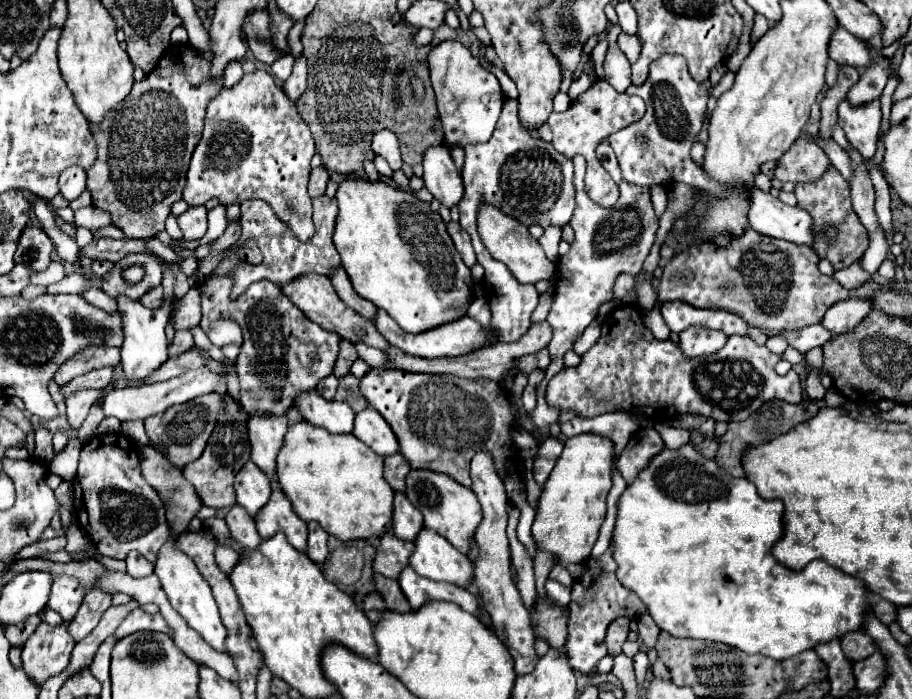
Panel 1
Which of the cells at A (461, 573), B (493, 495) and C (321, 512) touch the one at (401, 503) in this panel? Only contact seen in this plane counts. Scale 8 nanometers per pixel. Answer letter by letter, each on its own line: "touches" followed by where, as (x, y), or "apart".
A: touches (416, 534)
B: apart
C: touches (392, 511)

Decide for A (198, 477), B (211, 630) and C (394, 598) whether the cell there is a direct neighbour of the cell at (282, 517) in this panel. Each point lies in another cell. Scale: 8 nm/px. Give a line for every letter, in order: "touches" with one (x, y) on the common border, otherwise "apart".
A: apart
B: apart
C: apart

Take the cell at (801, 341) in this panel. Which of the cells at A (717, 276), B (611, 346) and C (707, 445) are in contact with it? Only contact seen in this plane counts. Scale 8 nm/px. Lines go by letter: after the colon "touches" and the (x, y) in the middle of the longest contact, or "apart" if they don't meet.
A: touches (801, 328)
B: touches (796, 349)
C: apart

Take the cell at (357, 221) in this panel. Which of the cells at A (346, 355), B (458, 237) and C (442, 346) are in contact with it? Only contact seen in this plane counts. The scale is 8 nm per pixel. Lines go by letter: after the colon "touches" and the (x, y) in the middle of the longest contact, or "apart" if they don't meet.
A: apart
B: touches (455, 247)
C: touches (422, 331)

